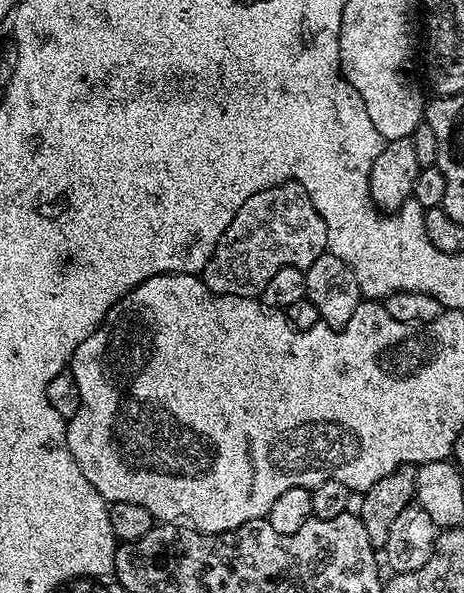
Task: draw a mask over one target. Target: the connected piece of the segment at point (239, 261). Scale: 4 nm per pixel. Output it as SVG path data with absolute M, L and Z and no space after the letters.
M295 181L258 191L258 195L250 195L250 199L238 207L234 223L230 223L222 239L218 239L202 274L204 286L211 293L259 298L266 283L270 283L270 278L282 271L282 267L306 270L314 259L322 256L328 248L327 230L322 215L318 215L314 203L310 203L310 195Z

